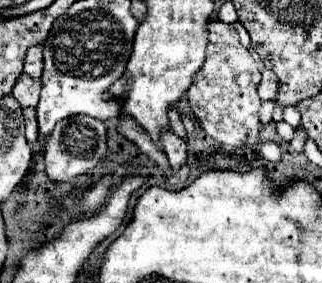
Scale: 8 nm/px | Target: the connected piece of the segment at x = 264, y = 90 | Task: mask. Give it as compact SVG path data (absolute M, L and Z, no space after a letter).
M267 68L263 70L261 82L257 86L257 92L259 92L259 98L261 100L273 100L275 98L275 92L279 92L277 90L277 76L271 70L267 70Z

